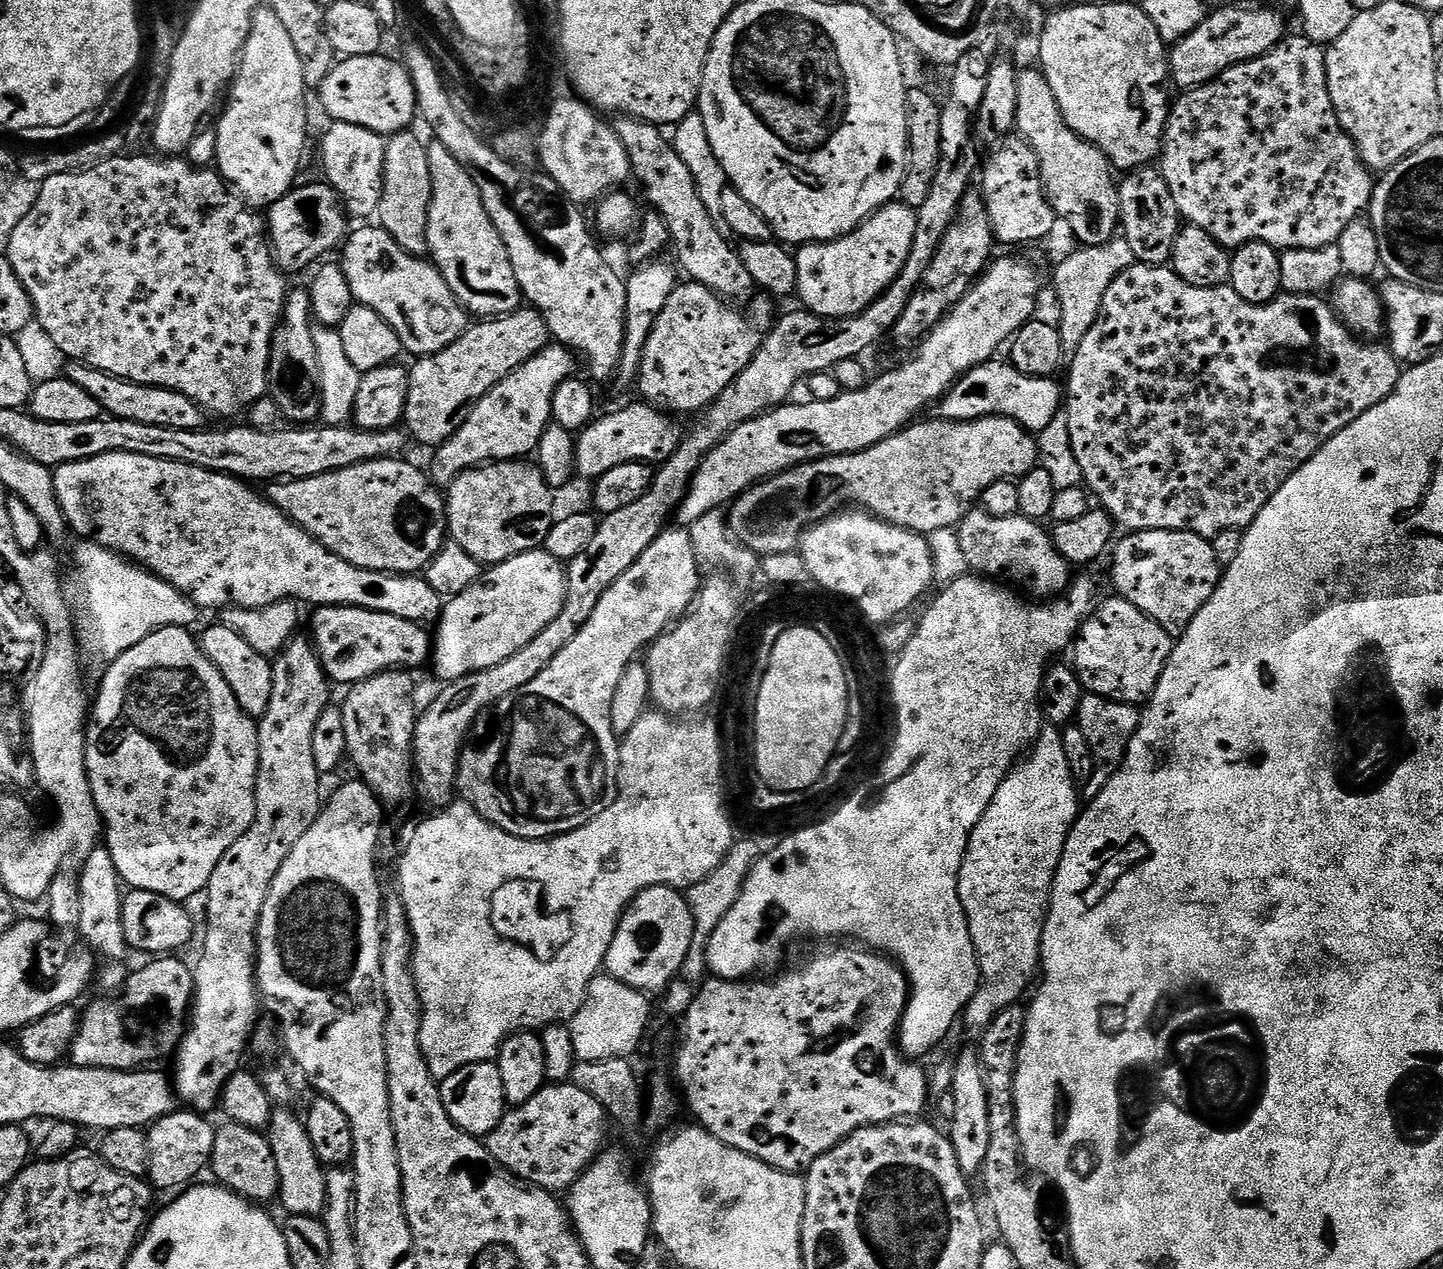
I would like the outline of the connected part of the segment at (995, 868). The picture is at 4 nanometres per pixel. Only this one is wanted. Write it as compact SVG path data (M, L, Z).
M1045 726L1040 729L1040 736L1036 743L1032 745L1030 751L1013 767L1008 777L1002 782L998 794L994 794L994 802L986 810L986 814L978 822L978 826L972 832L968 840L968 852L964 855L964 861L960 867L960 877L958 878L958 894L964 907L964 913L970 926L970 938L974 942L976 960L980 964L980 987L976 989L974 998L962 1013L962 1024L965 1024L972 1032L983 1033L988 1025L996 1019L999 1012L1004 1012L1017 1003L1016 1000L1032 984L1032 979L1037 979L1038 969L1041 967L1040 943L1044 933L1044 923L1048 917L1048 906L1052 903L1052 883L1056 880L1056 867L1060 864L1060 859L1064 853L1064 847L1068 841L1068 836L1072 833L1072 827L1076 825L1082 811L1080 796L1076 780L1072 777L1070 762L1066 762L1066 750L1062 750L1061 729L1056 726Z

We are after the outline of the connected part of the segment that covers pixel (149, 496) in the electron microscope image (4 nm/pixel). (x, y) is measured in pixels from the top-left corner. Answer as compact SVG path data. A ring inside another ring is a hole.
M107 452L61 464L54 472L54 488L73 533L76 531L85 541L127 556L141 568L161 576L193 600L197 609L265 608L279 600L294 600L311 606L365 608L417 622L440 619L442 598L423 575L375 572L346 562L282 514L282 510L268 501L267 495L259 496L251 483L224 472L211 472L166 458L150 458L146 454Z

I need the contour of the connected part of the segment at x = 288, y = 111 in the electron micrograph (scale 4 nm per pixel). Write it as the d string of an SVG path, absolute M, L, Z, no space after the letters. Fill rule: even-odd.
M267 6L261 7L252 18L252 29L240 54L240 66L230 85L230 96L231 92L232 101L229 102L220 124L215 125L218 134L215 167L253 209L266 210L297 183L296 175L300 172L300 159L304 156L304 139L308 136L302 62L294 51L294 42L290 39L288 31L282 27L278 14L274 14Z

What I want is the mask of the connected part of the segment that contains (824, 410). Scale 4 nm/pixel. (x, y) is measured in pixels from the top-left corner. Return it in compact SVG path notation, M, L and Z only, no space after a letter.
M993 259L980 273L972 289L950 309L944 319L930 329L923 340L915 345L916 353L901 368L892 368L889 372L882 373L877 380L875 377L864 387L853 392L841 391L840 396L830 398L830 402L818 402L813 399L809 399L808 404L785 402L779 408L773 408L754 420L747 420L734 429L717 448L706 454L702 466L698 466L692 484L684 495L684 501L680 503L679 523L690 526L698 522L702 514L710 514L731 505L732 501L742 495L747 488L770 476L776 476L779 472L797 468L799 464L806 464L809 460L823 460L825 456L845 456L851 452L864 452L879 440L890 438L909 422L915 421L919 417L916 415L923 408L930 407L932 403L933 407L943 400L945 394L952 389L952 385L971 368L978 364L987 364L993 359L999 353L996 351L1003 344L1005 347L1015 336L1016 331L1033 319L1035 312L1032 311L1036 308L1036 295L1039 292L1040 280L1026 261Z

